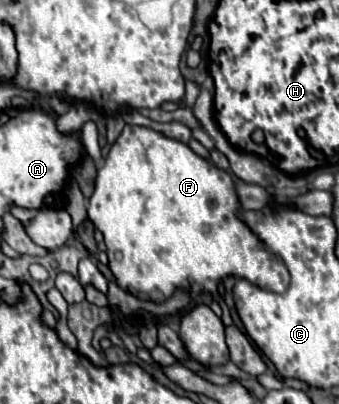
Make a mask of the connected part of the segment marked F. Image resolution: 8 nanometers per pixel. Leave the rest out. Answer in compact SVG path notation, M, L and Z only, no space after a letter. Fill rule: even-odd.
M125 125L123 133L111 147L105 165L99 169L95 193L89 199L89 217L103 233L109 269L117 285L145 301L163 303L175 289L189 289L193 293L215 293L223 277L235 275L251 283L283 293L289 287L289 271L273 259L255 239L255 235L237 219L241 205L237 201L233 177L213 163L195 155L185 143L167 139L149 127Z

